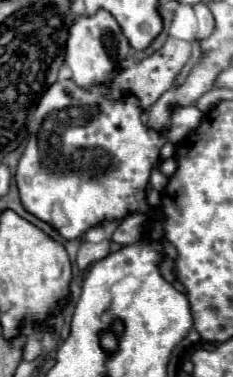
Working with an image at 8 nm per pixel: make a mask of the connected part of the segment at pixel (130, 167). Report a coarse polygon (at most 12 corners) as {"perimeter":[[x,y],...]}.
{"perimeter":[[57,80],[17,166],[23,206],[67,240],[147,212],[165,142],[123,98]]}

